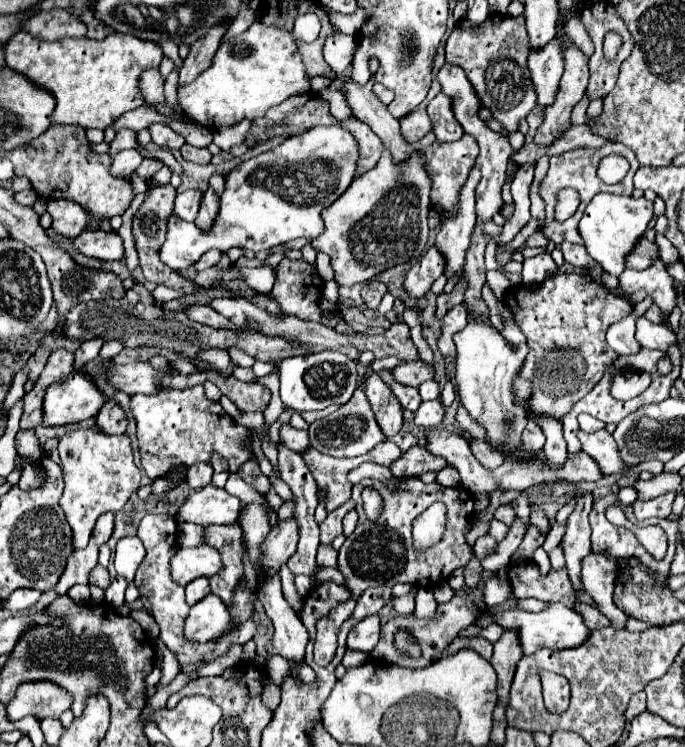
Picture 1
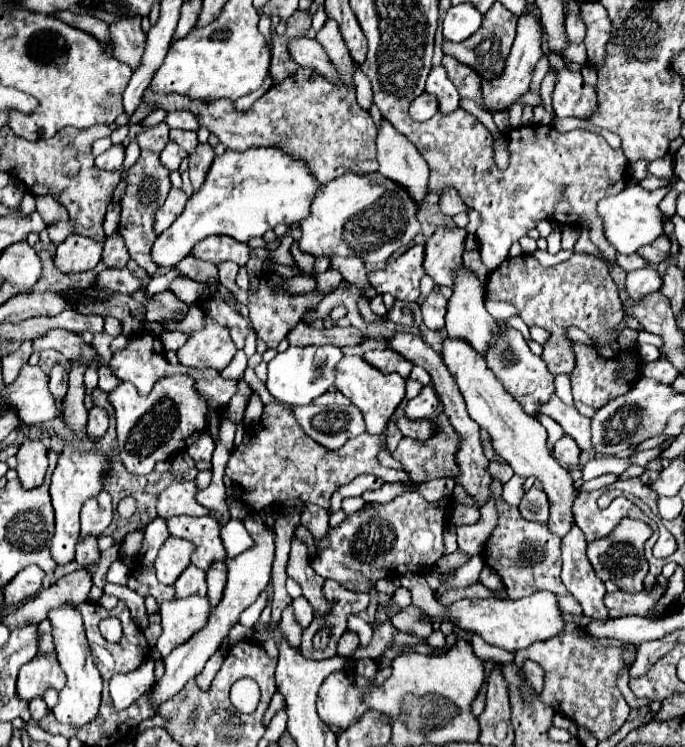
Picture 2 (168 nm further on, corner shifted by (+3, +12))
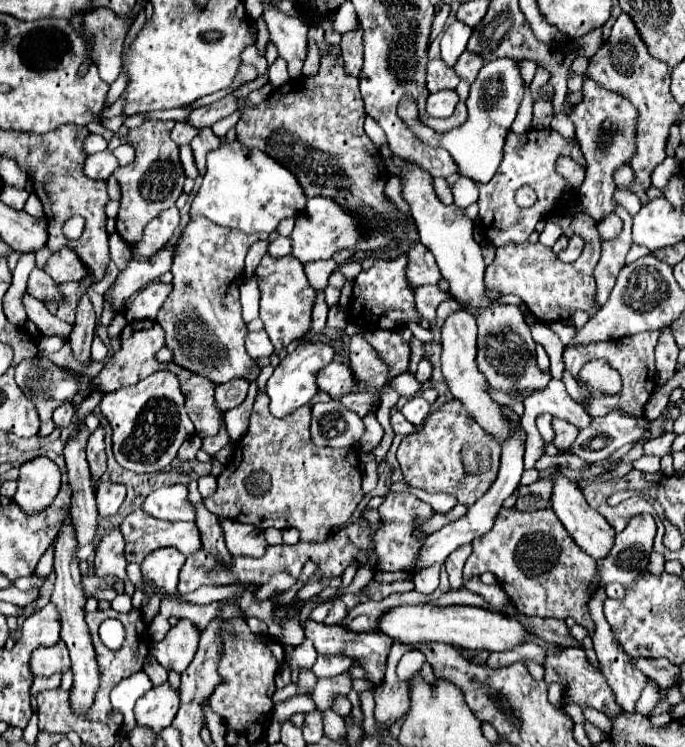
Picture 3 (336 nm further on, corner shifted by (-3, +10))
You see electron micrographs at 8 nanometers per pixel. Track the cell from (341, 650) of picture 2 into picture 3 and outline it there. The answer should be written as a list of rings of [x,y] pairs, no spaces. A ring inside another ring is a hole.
[[[323,654],[317,656],[317,662],[313,664],[313,672],[317,674],[317,678],[331,678],[331,676],[337,676],[345,670],[349,670],[353,664],[351,658],[325,658]]]

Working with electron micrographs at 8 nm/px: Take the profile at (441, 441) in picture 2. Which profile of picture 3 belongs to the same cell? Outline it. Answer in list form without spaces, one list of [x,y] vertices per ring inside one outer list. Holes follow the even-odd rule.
[[[451,400],[443,404],[439,410],[431,412],[425,424],[415,432],[403,438],[397,460],[401,466],[401,472],[409,486],[421,488],[425,492],[447,492],[453,494],[461,504],[471,506],[489,490],[489,486],[495,482],[497,476],[497,454],[501,448],[497,448],[497,442],[469,416],[469,412],[461,406],[459,400]],[[465,444],[481,444],[487,446],[489,452],[489,464],[491,468],[481,470],[479,474],[469,474],[463,462],[463,446]]]

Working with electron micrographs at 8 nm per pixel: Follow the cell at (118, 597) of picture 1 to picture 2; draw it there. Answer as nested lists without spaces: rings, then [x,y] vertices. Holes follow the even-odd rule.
[[[121,560],[113,562],[111,568],[109,568],[109,572],[107,572],[107,582],[113,582],[113,584],[119,584],[119,586],[125,586],[127,580],[129,580],[129,570],[127,570],[127,566],[125,566]]]

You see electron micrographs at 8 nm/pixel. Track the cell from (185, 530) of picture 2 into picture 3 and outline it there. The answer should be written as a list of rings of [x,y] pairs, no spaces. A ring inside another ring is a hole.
[[[135,510],[133,514],[129,514],[123,520],[121,534],[125,538],[125,558],[127,558],[127,562],[137,562],[137,564],[141,564],[145,560],[145,556],[151,554],[153,550],[165,548],[165,546],[175,546],[185,556],[195,554],[197,550],[203,548],[201,546],[201,534],[199,534],[195,522],[161,522],[159,518],[147,516],[143,510]]]

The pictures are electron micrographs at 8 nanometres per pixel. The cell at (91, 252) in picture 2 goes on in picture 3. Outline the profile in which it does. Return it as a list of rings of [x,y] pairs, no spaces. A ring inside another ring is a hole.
[[[61,248],[55,252],[45,266],[45,272],[59,284],[71,282],[71,280],[83,280],[89,274],[89,268],[83,266],[81,258],[77,258],[77,252],[71,248]]]

